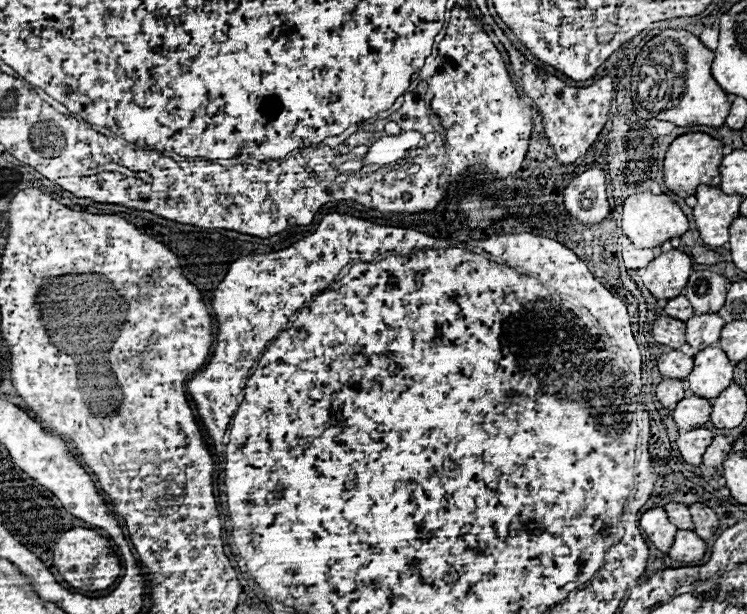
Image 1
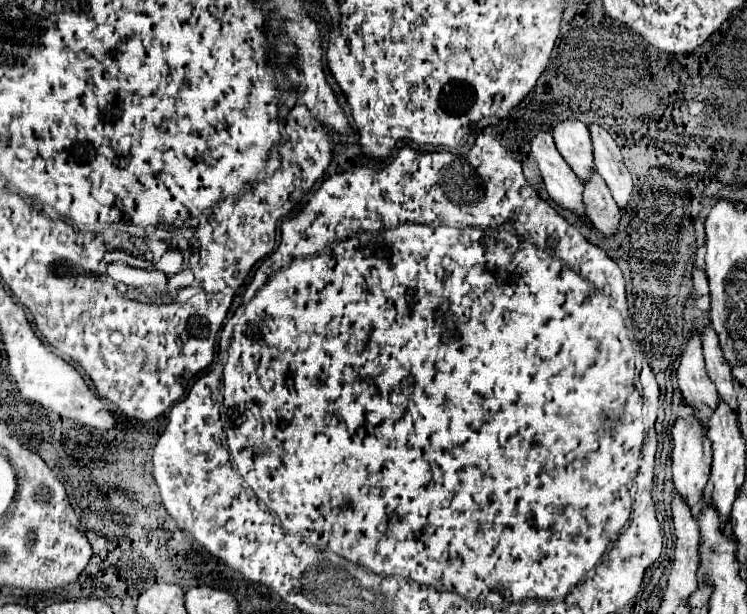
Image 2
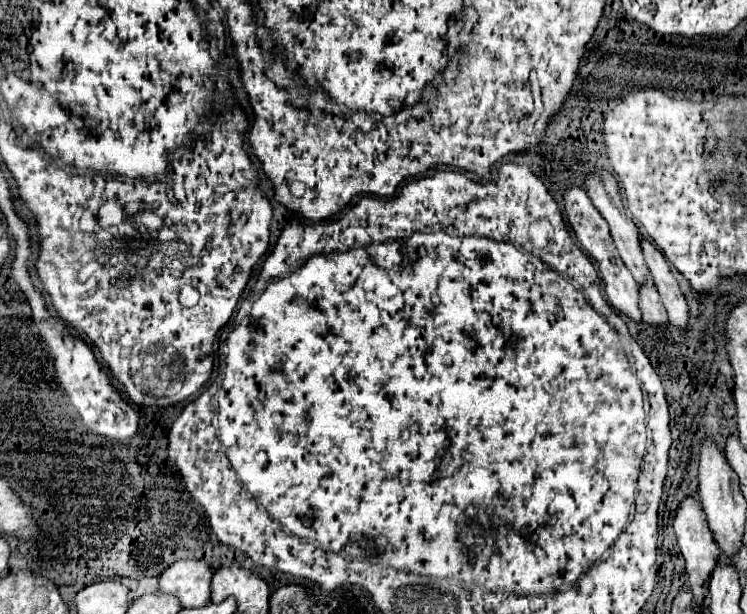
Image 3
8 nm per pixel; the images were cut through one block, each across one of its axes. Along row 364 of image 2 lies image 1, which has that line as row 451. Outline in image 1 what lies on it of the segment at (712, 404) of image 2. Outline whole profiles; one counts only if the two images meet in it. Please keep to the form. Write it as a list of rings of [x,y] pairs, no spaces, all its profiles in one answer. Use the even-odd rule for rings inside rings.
[[[696,428],[690,432],[682,432],[676,440],[680,456],[684,458],[684,462],[692,464],[692,466],[700,466],[702,464],[702,454],[706,452],[706,448],[712,444],[714,434],[706,428]]]

